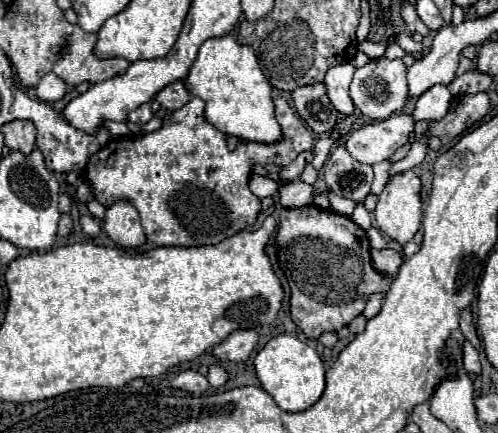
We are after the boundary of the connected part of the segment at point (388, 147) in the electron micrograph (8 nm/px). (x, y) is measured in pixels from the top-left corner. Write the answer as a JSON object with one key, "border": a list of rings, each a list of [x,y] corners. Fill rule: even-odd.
{"border":[[[407,114],[391,116],[383,122],[355,130],[347,138],[345,148],[355,160],[363,164],[371,164],[371,166],[379,164],[391,158],[395,150],[407,142],[413,124],[415,124],[413,116]]]}

